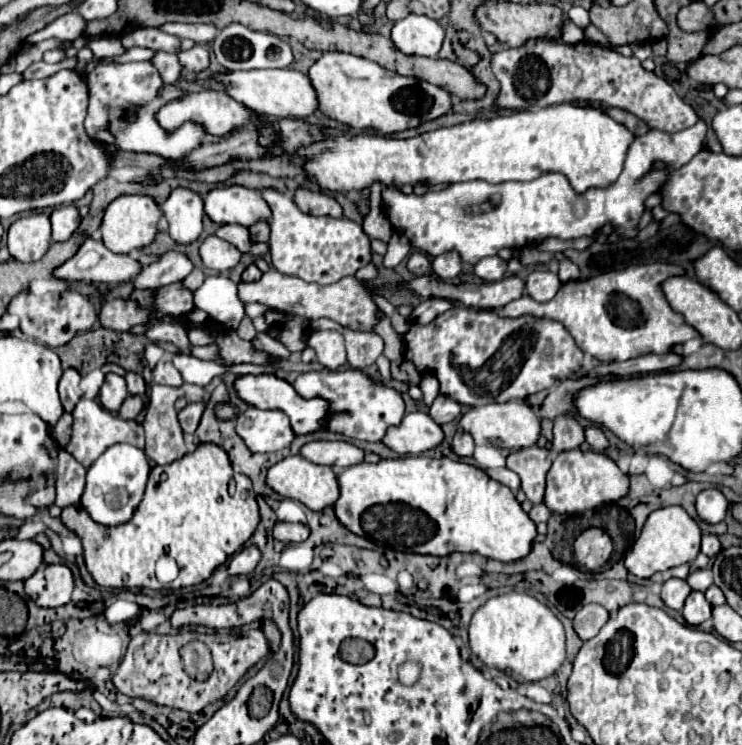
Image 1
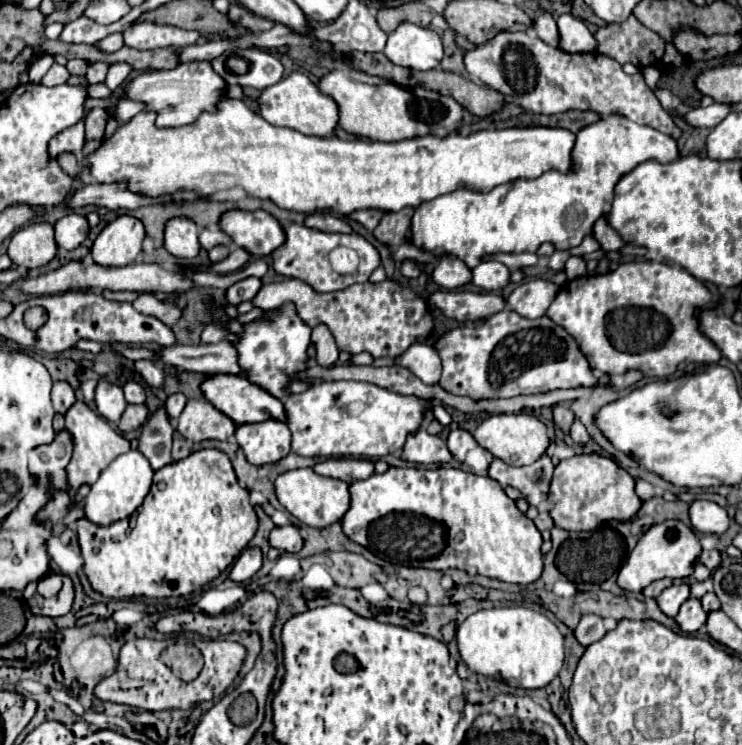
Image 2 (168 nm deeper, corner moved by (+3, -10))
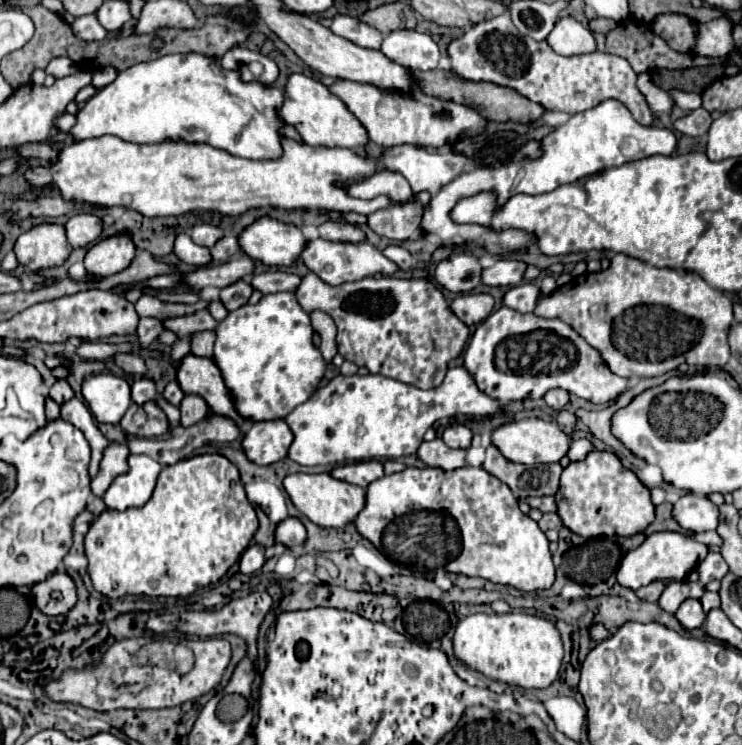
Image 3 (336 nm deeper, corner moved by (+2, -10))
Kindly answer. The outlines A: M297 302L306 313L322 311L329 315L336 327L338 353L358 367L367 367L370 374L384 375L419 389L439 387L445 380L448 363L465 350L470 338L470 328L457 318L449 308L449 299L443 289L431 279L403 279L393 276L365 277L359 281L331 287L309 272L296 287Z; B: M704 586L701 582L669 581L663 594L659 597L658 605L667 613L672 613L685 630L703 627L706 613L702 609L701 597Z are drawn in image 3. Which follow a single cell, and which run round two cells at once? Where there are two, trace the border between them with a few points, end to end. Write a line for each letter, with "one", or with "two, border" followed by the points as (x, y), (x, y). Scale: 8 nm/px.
A: one
B: two, border (699, 600), (692, 597), (687, 598), (676, 609), (675, 613)

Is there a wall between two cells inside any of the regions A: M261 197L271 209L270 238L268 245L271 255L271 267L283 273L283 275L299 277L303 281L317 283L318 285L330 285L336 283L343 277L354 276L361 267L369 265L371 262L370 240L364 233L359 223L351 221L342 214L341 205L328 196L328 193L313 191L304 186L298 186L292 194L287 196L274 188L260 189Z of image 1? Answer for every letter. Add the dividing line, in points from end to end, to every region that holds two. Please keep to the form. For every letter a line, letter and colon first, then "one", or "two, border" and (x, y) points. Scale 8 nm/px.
A: two, border (292, 196), (292, 201), (302, 212), (314, 215), (343, 217)

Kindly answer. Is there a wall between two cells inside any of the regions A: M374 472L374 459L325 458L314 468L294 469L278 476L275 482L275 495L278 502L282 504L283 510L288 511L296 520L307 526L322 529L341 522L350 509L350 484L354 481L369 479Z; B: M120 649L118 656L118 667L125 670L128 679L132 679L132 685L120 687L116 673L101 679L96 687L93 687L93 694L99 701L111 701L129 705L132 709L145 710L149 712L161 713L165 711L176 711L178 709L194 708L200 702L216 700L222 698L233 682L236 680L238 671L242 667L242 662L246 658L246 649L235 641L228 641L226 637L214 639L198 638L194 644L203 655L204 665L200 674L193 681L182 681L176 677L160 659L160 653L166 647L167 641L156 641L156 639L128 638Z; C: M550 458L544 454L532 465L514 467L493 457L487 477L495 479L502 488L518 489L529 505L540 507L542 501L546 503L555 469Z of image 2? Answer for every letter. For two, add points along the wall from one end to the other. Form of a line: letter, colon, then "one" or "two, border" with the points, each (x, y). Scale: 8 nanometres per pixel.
A: two, border (312, 469), (324, 476), (345, 480), (349, 484)
B: one
C: one

